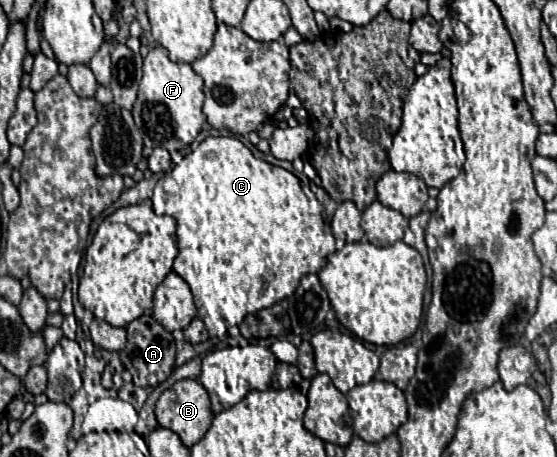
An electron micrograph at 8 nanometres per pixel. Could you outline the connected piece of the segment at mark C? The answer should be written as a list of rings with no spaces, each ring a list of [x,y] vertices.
[[[210,136],[204,142],[200,142],[194,152],[184,156],[184,160],[180,164],[176,164],[174,170],[156,184],[154,196],[152,196],[152,206],[154,206],[156,214],[172,216],[176,220],[176,224],[178,224],[178,256],[174,260],[174,272],[188,282],[188,286],[190,286],[190,290],[194,294],[196,308],[198,308],[198,318],[194,318],[190,322],[190,326],[184,328],[184,338],[190,344],[198,344],[198,342],[208,340],[208,332],[210,332],[210,336],[218,336],[220,338],[220,336],[226,334],[228,326],[240,324],[246,314],[254,314],[254,312],[258,312],[262,308],[268,308],[268,306],[272,306],[276,302],[292,296],[296,286],[300,284],[300,278],[304,274],[320,272],[320,268],[326,264],[328,256],[336,252],[336,246],[334,246],[334,240],[332,240],[332,232],[326,230],[326,222],[324,222],[324,216],[322,216],[322,206],[316,200],[316,196],[314,196],[309,186],[302,184],[292,172],[288,172],[288,170],[284,170],[280,166],[272,166],[272,164],[268,164],[262,158],[256,158],[238,138],[228,138],[228,136],[214,138],[214,136]]]

